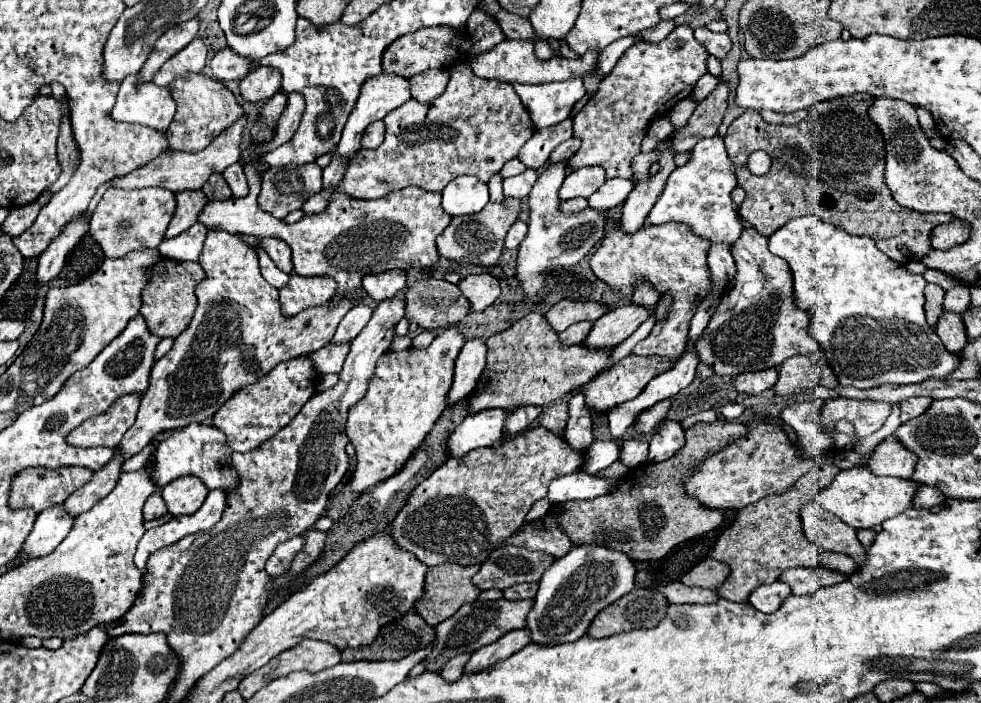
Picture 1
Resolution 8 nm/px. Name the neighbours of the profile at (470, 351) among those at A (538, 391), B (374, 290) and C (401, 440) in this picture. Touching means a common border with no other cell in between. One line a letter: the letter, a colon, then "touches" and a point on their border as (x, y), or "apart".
A: touches (482, 371)
B: apart
C: touches (453, 374)

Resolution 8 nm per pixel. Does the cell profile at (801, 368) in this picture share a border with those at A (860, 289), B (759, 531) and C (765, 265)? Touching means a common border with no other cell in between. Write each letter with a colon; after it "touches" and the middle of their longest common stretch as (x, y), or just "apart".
A: touches (830, 366)
B: apart
C: touches (799, 354)

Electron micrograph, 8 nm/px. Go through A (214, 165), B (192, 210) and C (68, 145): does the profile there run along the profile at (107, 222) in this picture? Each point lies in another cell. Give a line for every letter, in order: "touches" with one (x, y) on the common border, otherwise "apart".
A: touches (143, 188)
B: touches (173, 216)
C: apart

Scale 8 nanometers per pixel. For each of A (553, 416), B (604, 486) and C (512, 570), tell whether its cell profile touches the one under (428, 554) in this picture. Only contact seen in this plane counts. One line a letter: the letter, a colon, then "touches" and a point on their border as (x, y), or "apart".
A: touches (548, 429)
B: touches (558, 477)
C: touches (489, 554)

